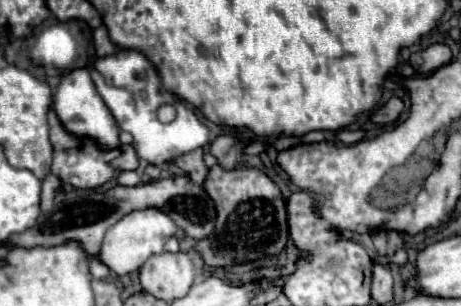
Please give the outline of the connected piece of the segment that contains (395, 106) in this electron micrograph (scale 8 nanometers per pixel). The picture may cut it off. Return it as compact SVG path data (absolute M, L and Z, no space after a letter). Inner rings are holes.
M393 96L387 104L383 104L381 108L377 108L371 114L369 120L375 122L375 124L389 124L389 122L395 122L397 120L397 116L401 114L401 110L403 110L403 102L397 96Z

